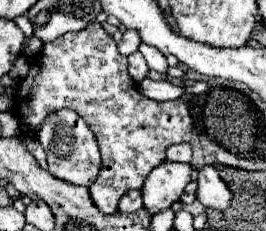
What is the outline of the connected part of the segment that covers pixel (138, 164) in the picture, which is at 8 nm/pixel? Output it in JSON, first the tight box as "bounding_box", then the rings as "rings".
{"bounding_box":[17,22,191,212],"rings":[[[99,22],[81,32],[69,32],[43,44],[29,74],[17,88],[21,116],[31,120],[19,128],[23,134],[37,134],[45,118],[57,110],[75,110],[93,130],[103,150],[103,176],[89,188],[93,202],[101,212],[115,212],[121,196],[129,190],[141,190],[149,172],[165,162],[165,150],[177,142],[191,140],[191,116],[187,104],[177,98],[157,102],[143,96],[127,72],[127,56],[119,54],[117,42]]]}

